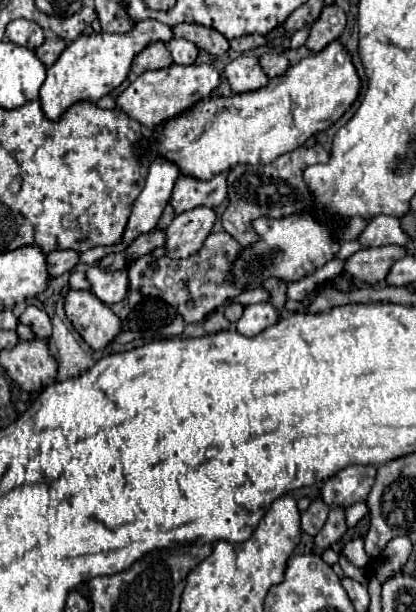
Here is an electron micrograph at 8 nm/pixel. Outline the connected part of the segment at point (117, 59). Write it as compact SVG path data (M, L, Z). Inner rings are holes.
M145 19L135 25L131 33L125 35L107 35L107 33L87 33L77 37L73 43L65 47L65 51L59 55L55 65L47 69L47 79L41 85L39 91L39 103L47 119L57 121L61 115L79 101L99 101L103 95L111 93L115 87L119 87L131 69L131 63L135 55L151 41L169 41L173 37L171 27L165 23L159 23L155 19Z

